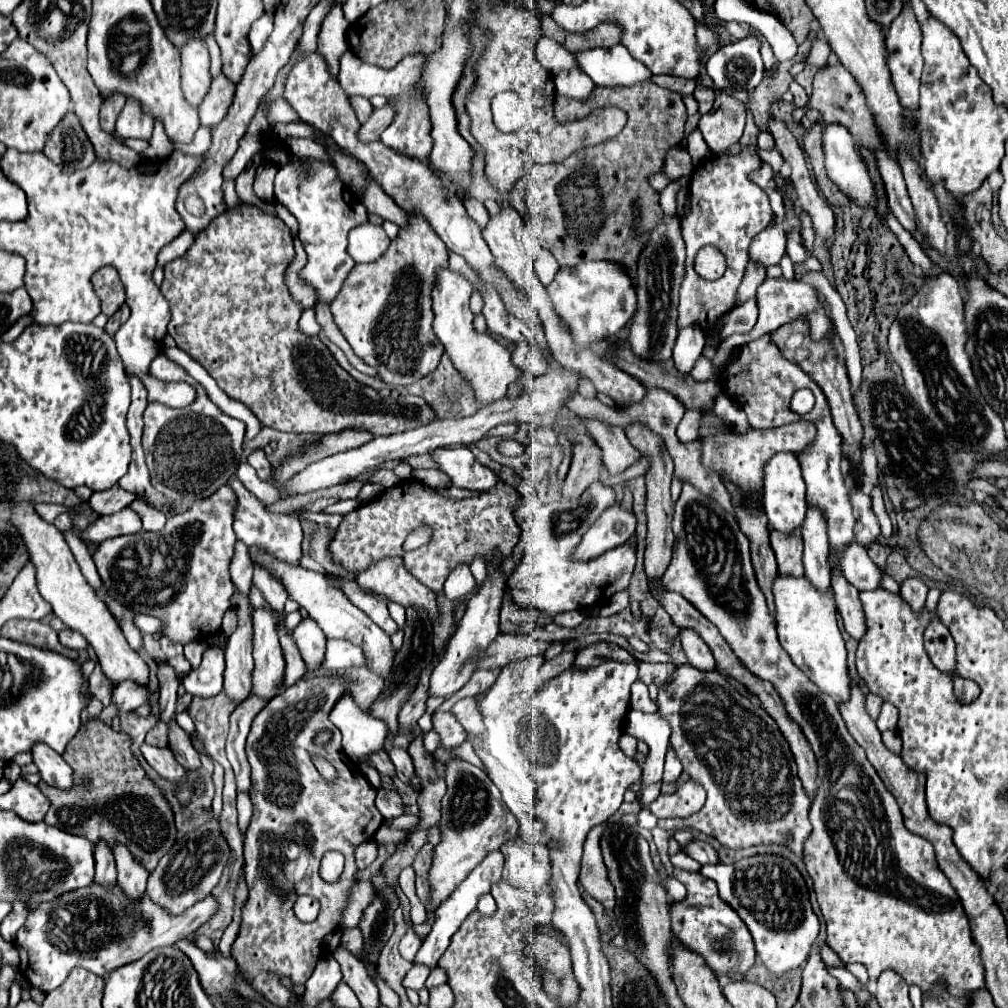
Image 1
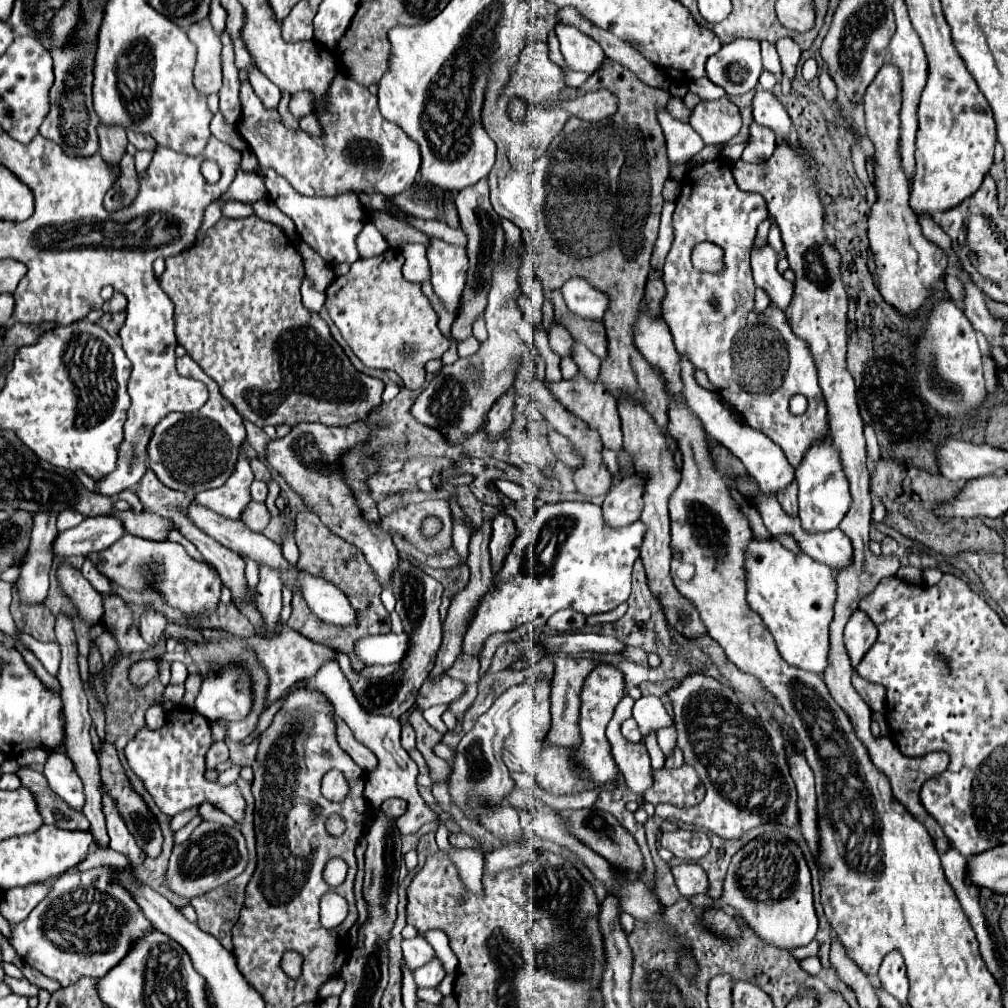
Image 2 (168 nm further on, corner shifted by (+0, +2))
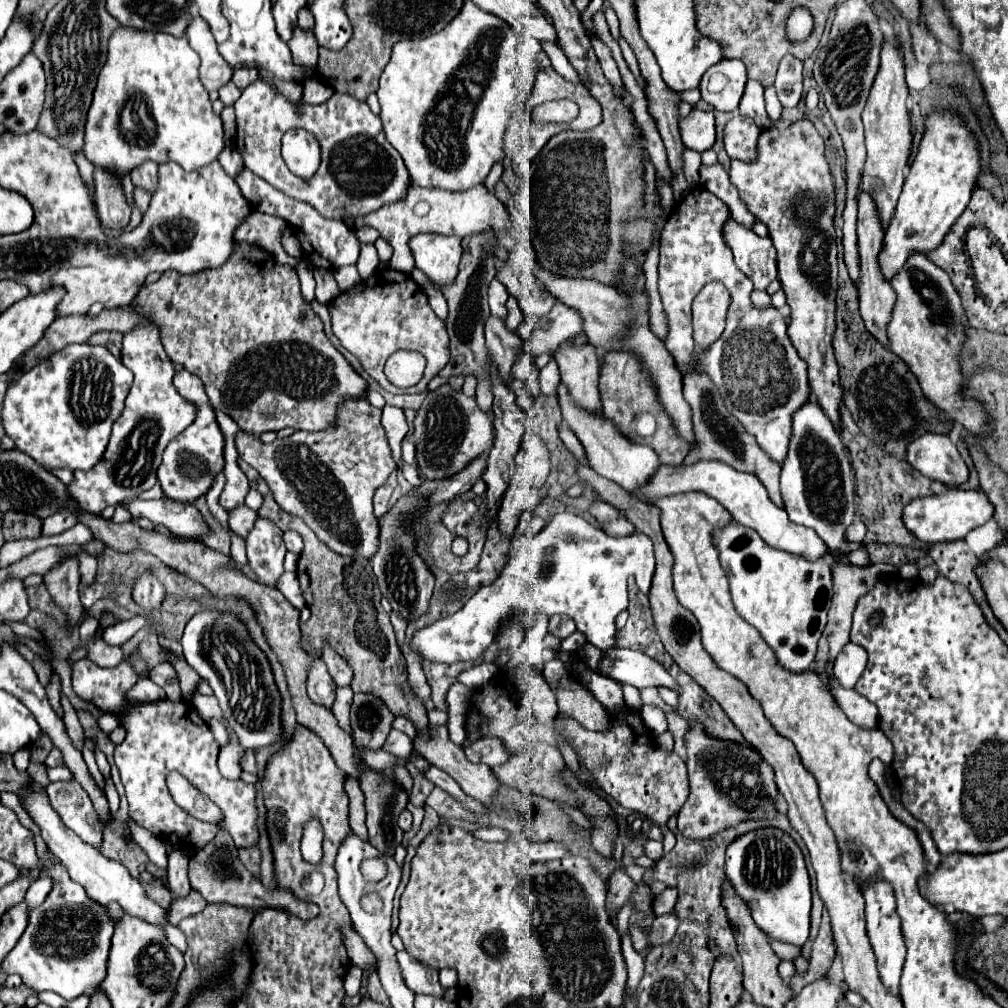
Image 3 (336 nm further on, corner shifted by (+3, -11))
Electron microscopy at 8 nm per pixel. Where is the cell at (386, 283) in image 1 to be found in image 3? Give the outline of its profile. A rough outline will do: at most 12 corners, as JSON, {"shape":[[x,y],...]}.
{"shape":[[377,270],[329,304],[333,334],[387,392],[385,360],[449,362],[445,322],[405,272]]}

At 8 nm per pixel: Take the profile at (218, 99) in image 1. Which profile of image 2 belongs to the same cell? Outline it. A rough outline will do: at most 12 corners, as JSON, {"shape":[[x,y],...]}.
{"shape":[[228,31],[222,39],[224,85],[220,111],[228,123],[240,119],[238,67],[234,41]]}

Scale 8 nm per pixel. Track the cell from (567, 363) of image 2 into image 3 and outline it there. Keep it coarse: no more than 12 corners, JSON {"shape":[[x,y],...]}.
{"shape":[[554,358],[540,370],[540,391],[556,394],[561,377]]}

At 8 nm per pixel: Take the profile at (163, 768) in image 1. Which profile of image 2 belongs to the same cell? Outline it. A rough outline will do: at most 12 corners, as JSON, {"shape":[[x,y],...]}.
{"shape":[[174,709],[124,747],[166,815],[212,803],[238,825],[236,783],[204,779],[208,719]]}

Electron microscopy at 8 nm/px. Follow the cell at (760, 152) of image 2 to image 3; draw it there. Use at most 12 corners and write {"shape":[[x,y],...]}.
{"shape":[[735,116],[725,126],[725,150],[751,162],[759,128]]}

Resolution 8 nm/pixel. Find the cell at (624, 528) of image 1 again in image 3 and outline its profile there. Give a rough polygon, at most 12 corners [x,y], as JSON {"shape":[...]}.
{"shape":[[721,460],[659,466],[637,500],[701,490],[767,544],[825,558],[827,544]]}

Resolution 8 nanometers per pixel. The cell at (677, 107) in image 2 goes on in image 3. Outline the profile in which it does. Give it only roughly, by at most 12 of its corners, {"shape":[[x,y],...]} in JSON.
{"shape":[[621,38],[619,46],[635,80],[645,88],[645,80],[639,70],[639,62],[631,46]]}

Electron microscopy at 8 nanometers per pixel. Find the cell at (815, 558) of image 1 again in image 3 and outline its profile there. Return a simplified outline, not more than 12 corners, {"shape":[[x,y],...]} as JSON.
{"shape":[[813,396],[793,416],[785,510],[829,548],[855,516],[841,434]]}

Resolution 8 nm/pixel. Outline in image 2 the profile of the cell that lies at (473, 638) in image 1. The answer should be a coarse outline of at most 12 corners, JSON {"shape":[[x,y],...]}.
{"shape":[[500,511],[492,521],[494,573],[502,567],[514,539],[512,517]]}

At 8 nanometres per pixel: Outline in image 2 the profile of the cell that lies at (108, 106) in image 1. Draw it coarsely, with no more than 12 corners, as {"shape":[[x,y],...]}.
{"shape":[[98,127],[100,155],[116,167],[126,153],[126,131]]}

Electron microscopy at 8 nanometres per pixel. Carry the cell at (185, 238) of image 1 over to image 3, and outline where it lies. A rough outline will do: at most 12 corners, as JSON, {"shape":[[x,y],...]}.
{"shape":[[233,148],[217,156],[217,162],[231,178],[243,170],[243,160]]}

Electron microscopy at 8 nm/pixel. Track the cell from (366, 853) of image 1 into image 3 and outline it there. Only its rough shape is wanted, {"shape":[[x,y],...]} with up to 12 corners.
{"shape":[[349,968],[345,976],[345,992],[359,994],[361,968]]}

